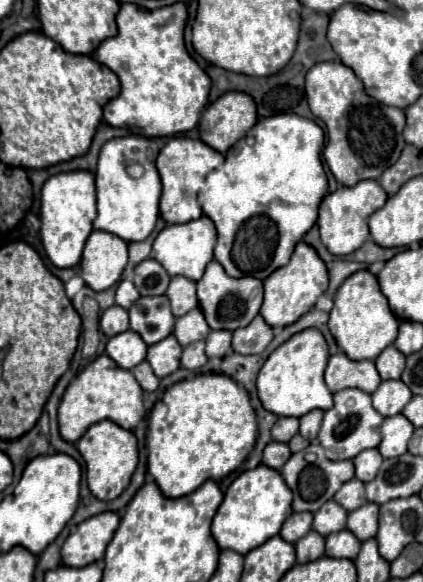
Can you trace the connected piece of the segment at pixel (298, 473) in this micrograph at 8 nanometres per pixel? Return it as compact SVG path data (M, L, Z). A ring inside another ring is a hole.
M318 441L310 443L304 451L294 453L288 463L282 467L280 475L284 477L286 485L290 487L290 491L294 493L294 501L292 501L292 509L294 511L310 511L316 513L326 501L330 501L334 497L334 493L340 489L342 483L350 481L354 477L354 463L352 461L330 461L324 455L324 449L320 447ZM304 453L316 453L316 463L308 463L304 459Z

